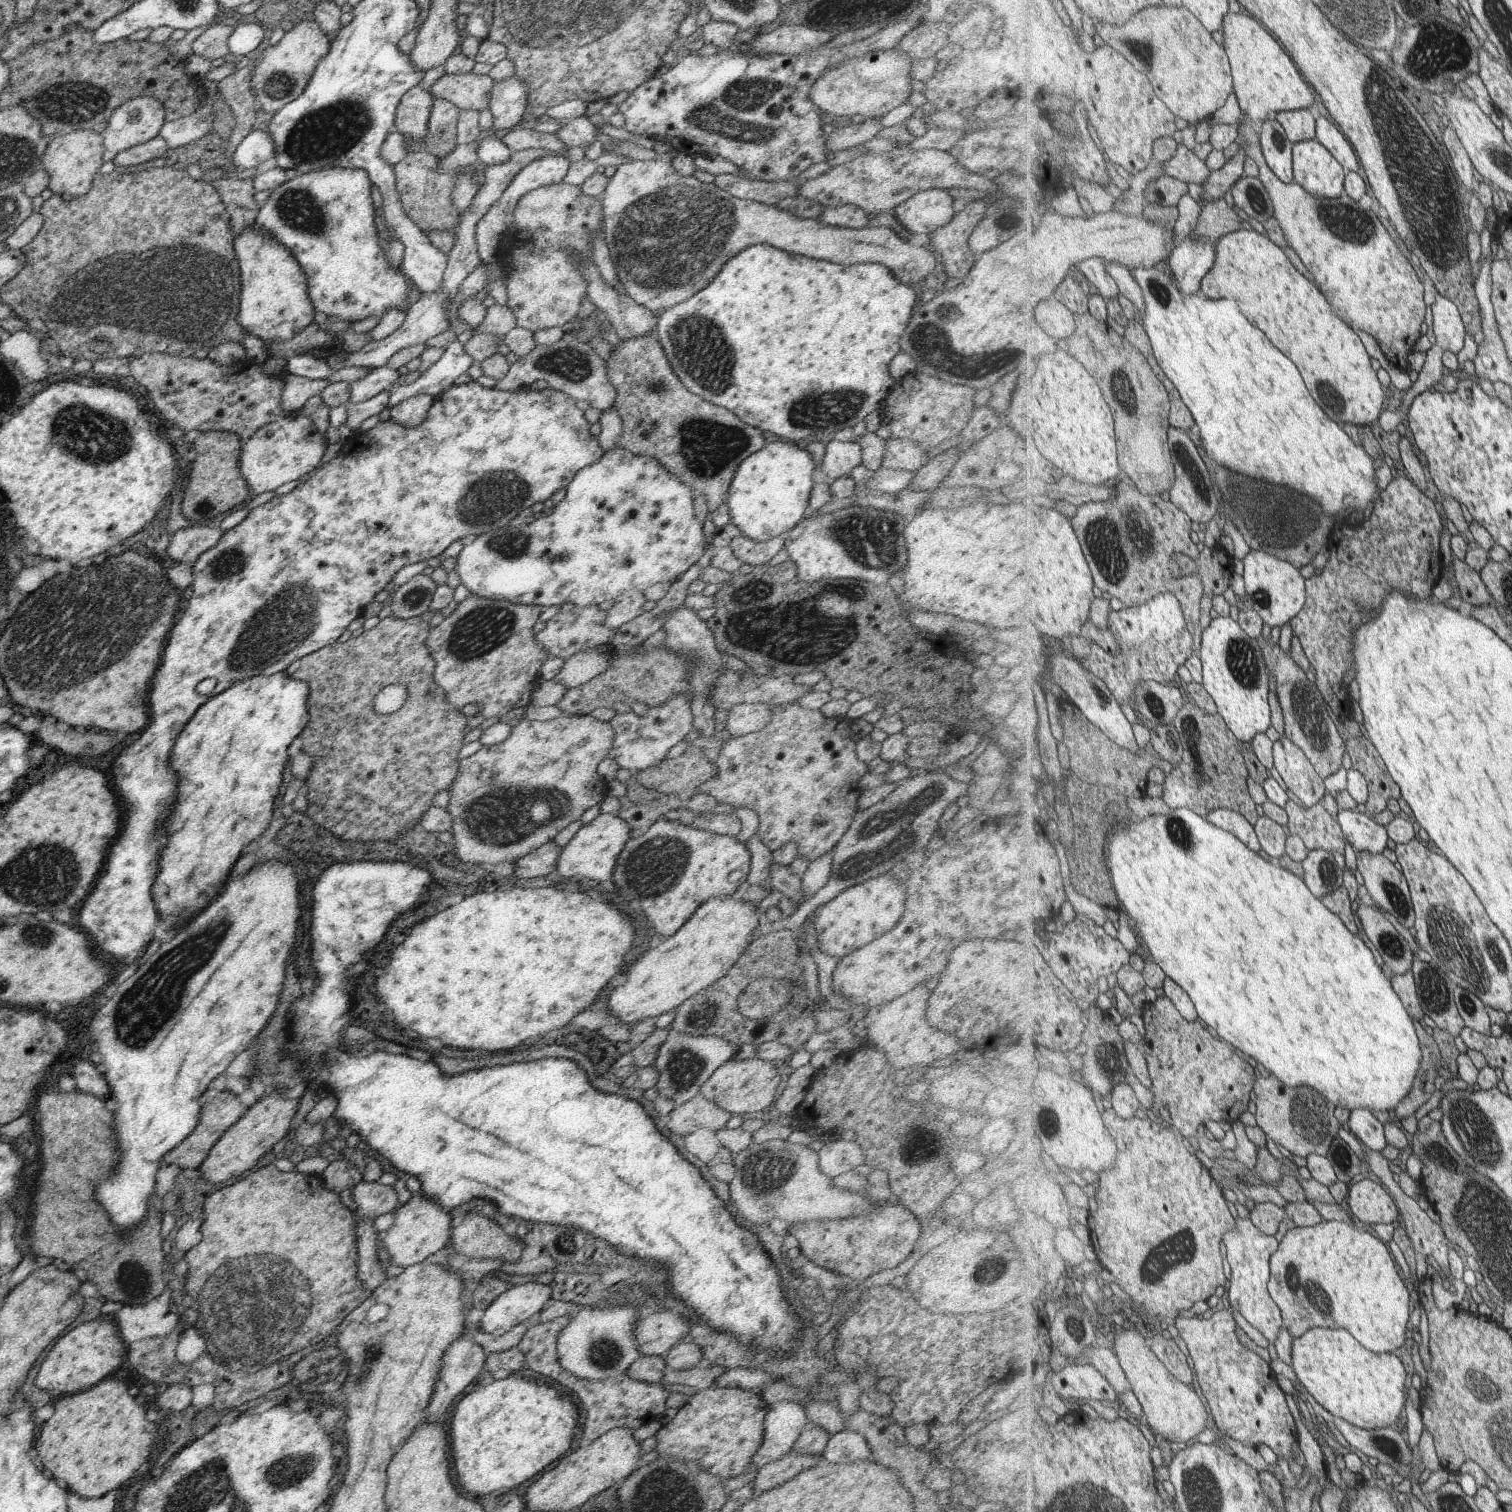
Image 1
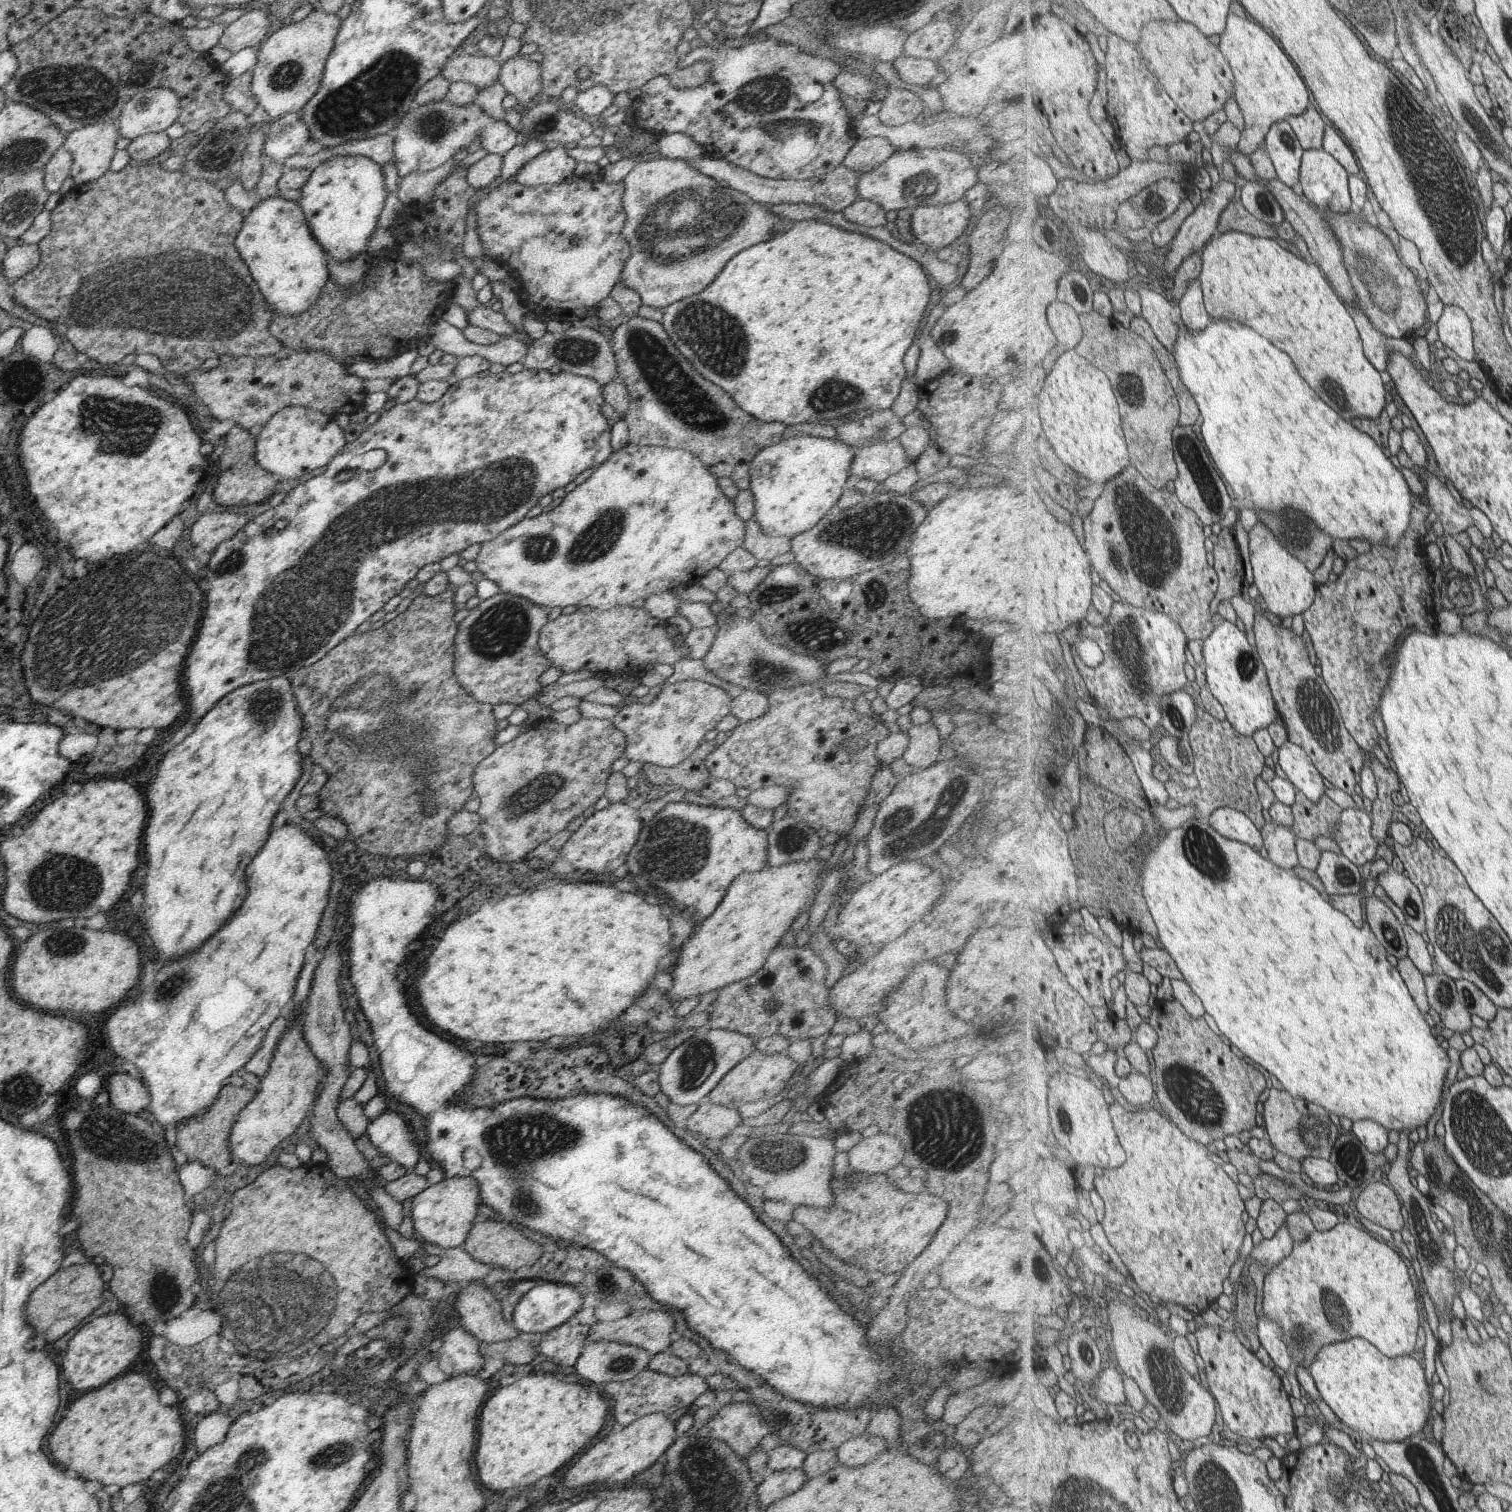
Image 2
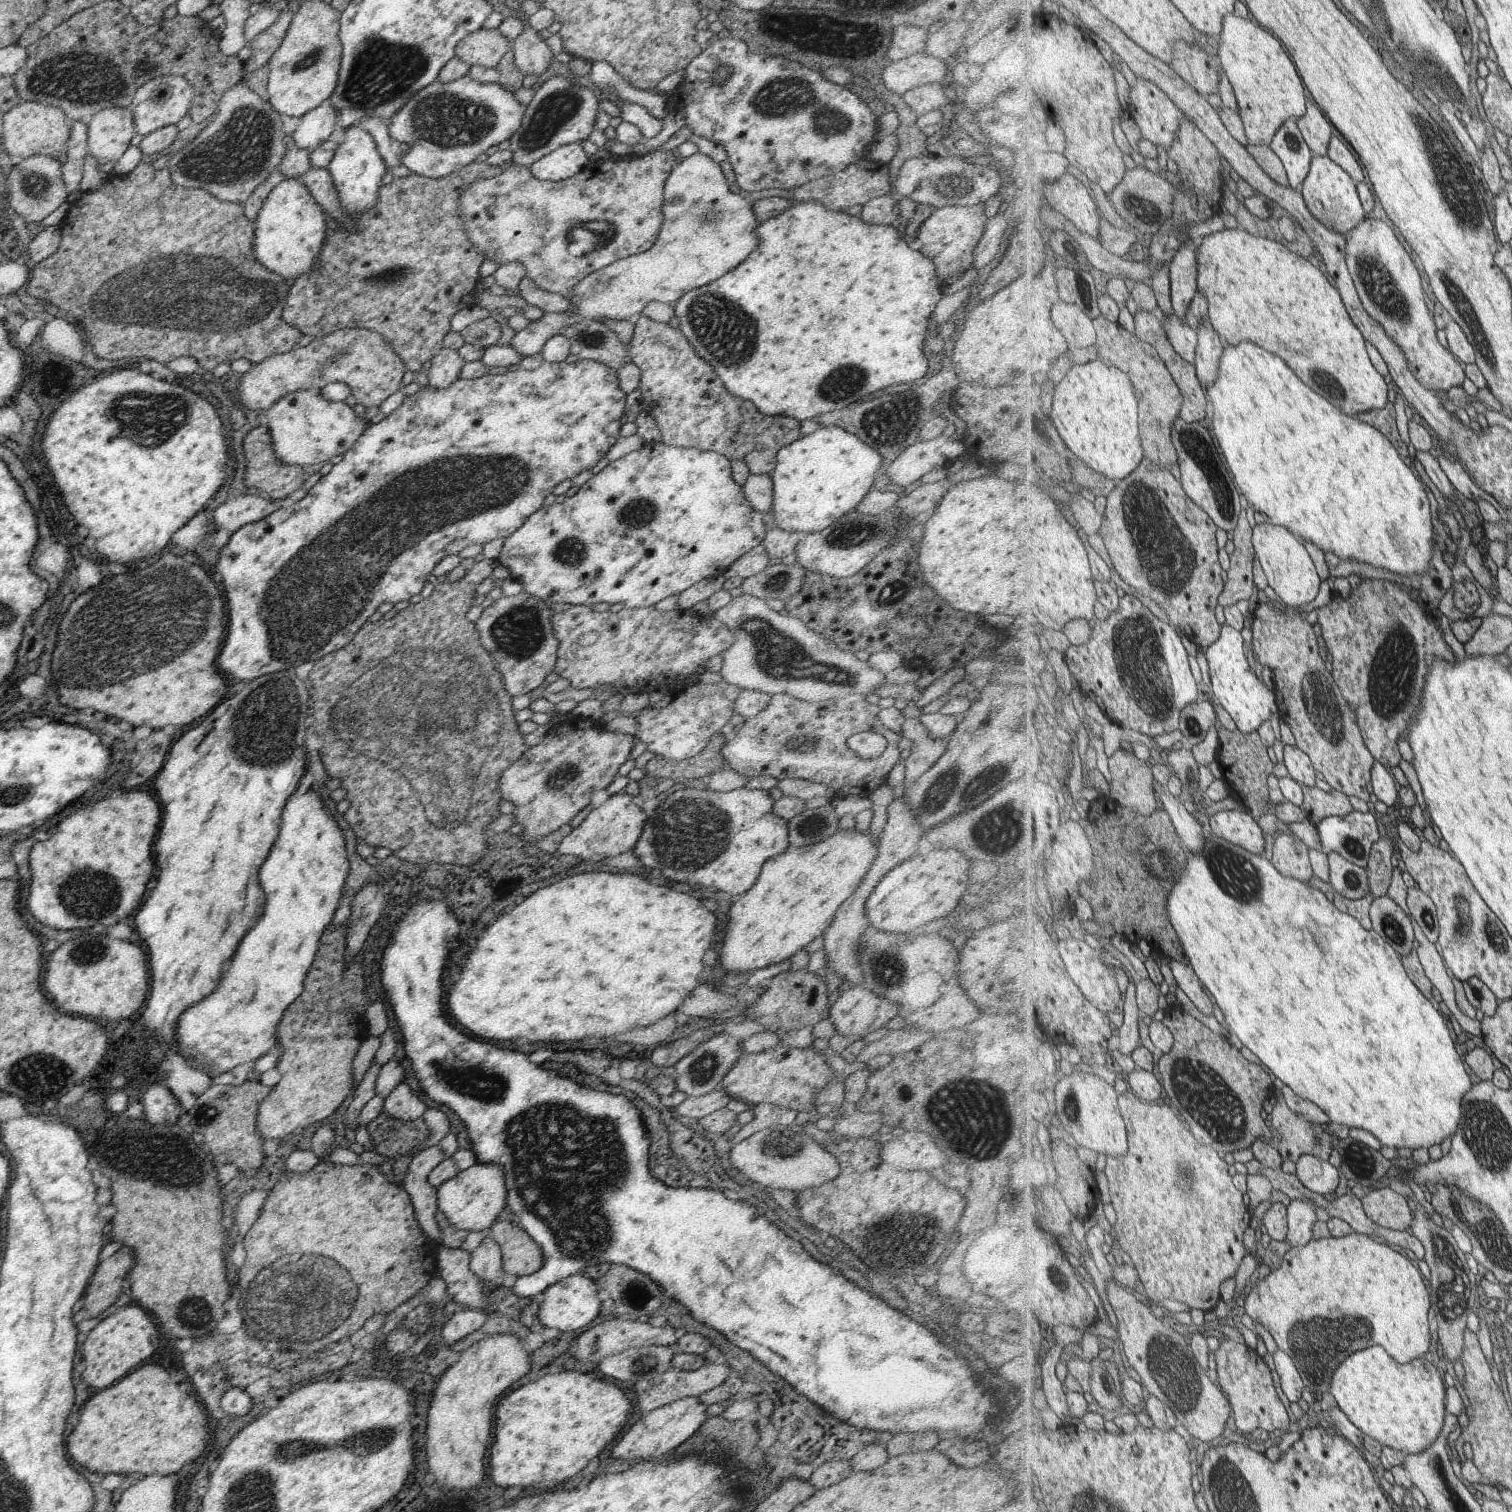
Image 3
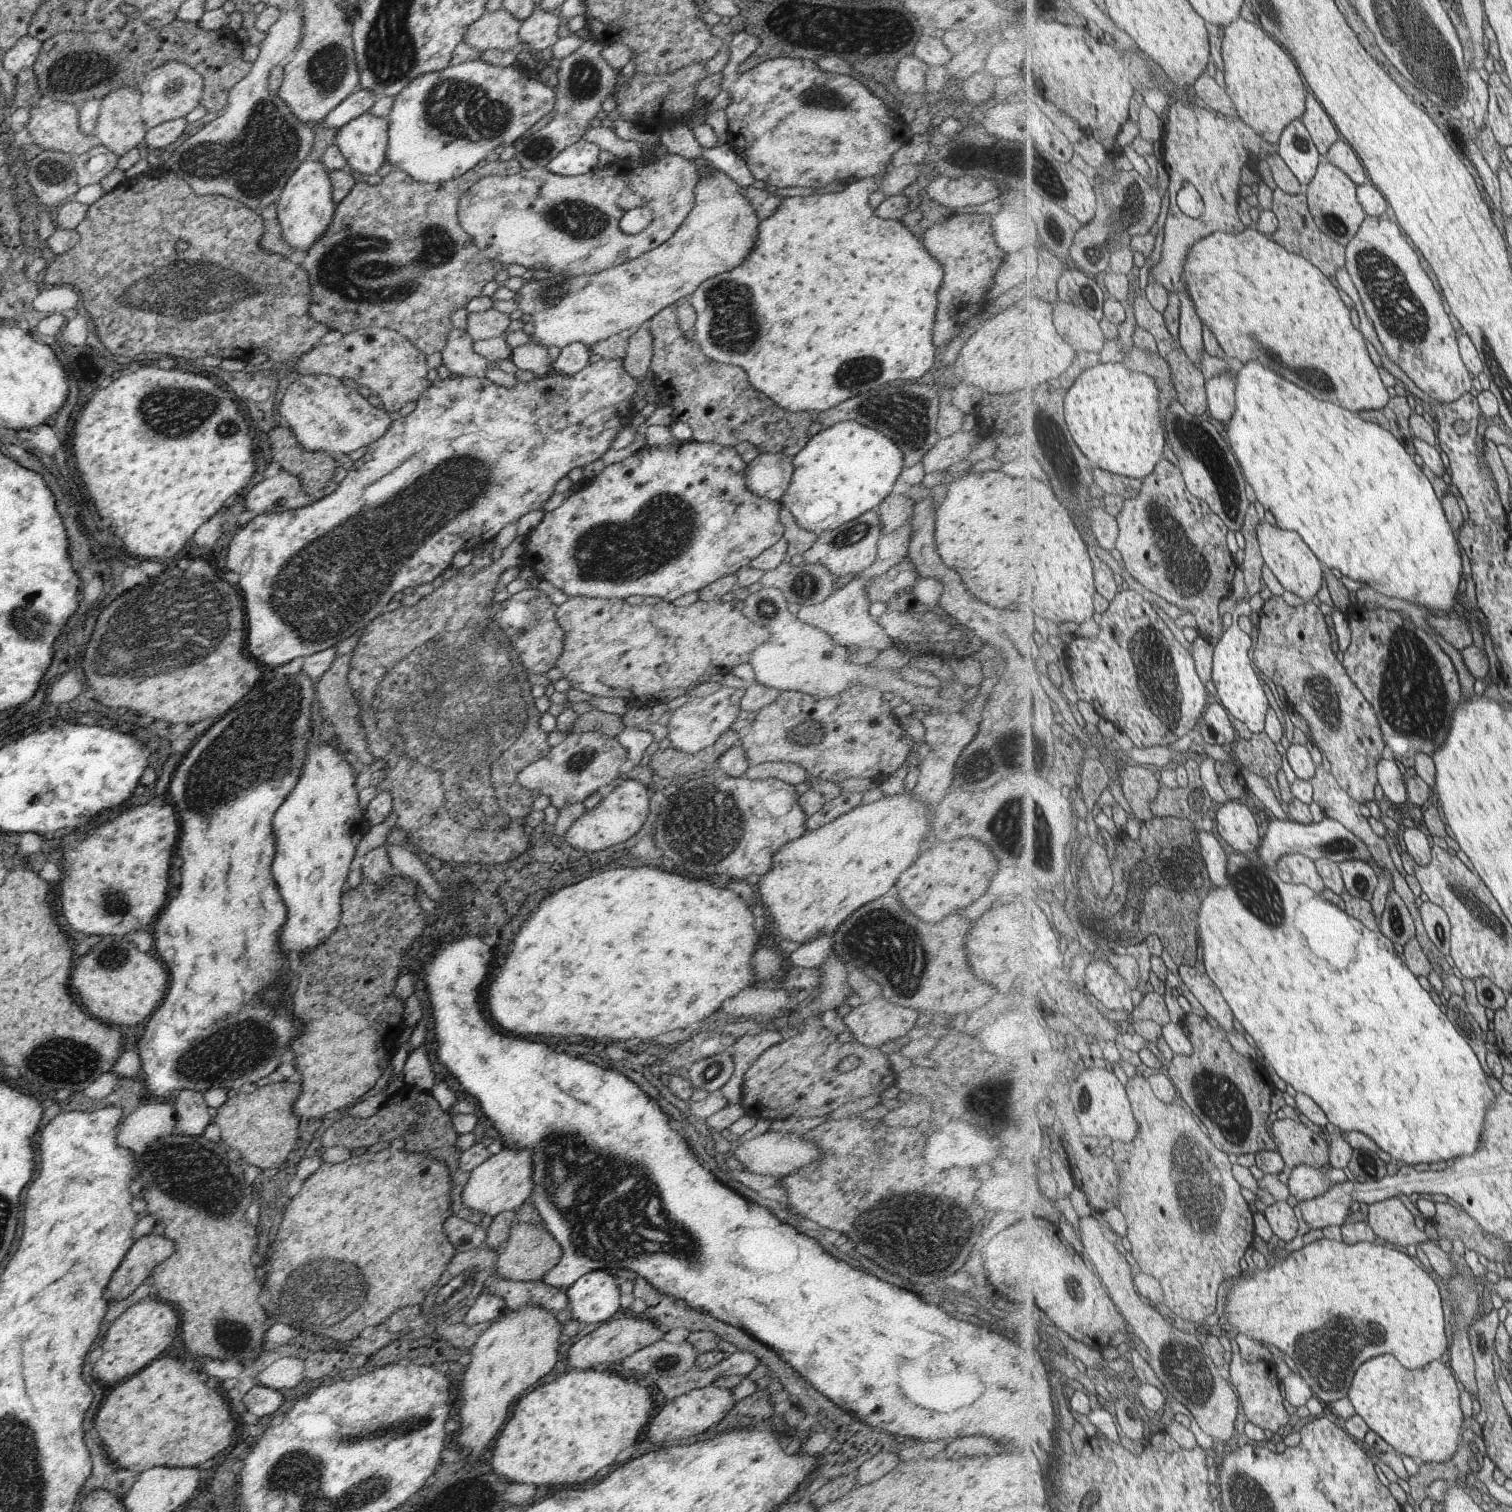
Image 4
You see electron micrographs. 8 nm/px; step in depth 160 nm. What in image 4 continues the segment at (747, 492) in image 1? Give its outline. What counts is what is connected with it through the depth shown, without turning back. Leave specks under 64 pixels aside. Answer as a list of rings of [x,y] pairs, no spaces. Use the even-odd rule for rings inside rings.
[[[854,420],[838,422],[812,436],[805,446],[792,457],[793,472],[780,496],[781,508],[787,509],[797,525],[815,534],[830,531],[860,514],[879,506],[889,494],[904,466],[904,456],[899,447],[874,428]]]

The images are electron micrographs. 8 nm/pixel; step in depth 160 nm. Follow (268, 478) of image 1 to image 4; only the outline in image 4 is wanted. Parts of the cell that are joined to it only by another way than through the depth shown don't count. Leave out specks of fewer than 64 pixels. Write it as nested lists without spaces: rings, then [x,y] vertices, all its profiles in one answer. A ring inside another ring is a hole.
[[[299,375],[289,384],[279,405],[279,414],[283,424],[292,430],[298,443],[304,451],[325,451],[335,455],[346,455],[357,450],[360,446],[367,446],[382,434],[386,433],[392,422],[388,413],[382,409],[375,409],[366,398],[341,382],[341,379],[332,378],[331,375]]]

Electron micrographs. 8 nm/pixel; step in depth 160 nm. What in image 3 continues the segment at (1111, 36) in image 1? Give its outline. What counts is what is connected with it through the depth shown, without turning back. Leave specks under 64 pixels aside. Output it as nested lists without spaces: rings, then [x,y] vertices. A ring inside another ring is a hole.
[[[1185,41],[1176,43],[1174,61],[1169,63],[1191,86],[1204,97],[1219,94],[1223,68],[1219,57],[1213,57],[1199,46]]]

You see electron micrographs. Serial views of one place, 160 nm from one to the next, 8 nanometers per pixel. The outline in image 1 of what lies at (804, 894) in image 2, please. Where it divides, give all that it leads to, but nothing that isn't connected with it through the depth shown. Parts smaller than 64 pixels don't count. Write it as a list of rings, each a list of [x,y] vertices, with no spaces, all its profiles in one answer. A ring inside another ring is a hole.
[[[711,897],[708,898],[704,903],[701,903],[697,910],[687,919],[687,922],[683,923],[683,926],[679,927],[679,930],[676,930],[670,937],[666,937],[662,940],[656,941],[652,944],[652,947],[646,951],[640,958],[638,958],[627,970],[623,970],[623,974],[627,975],[627,981],[621,986],[614,987],[611,994],[609,994],[609,999],[607,1000],[608,1009],[611,1012],[611,1020],[618,1018],[625,1021],[630,1025],[635,1025],[641,1020],[651,1018],[653,1016],[659,1016],[660,1014],[667,1012],[668,1010],[674,1010],[677,1008],[684,1000],[687,1000],[690,996],[697,994],[700,990],[707,988],[710,984],[713,984],[716,980],[719,980],[721,977],[726,975],[729,972],[729,969],[735,964],[735,961],[742,955],[742,952],[746,946],[752,941],[753,930],[757,928],[755,925],[756,918],[752,914],[752,906],[744,905],[743,901],[736,901],[735,897]]]

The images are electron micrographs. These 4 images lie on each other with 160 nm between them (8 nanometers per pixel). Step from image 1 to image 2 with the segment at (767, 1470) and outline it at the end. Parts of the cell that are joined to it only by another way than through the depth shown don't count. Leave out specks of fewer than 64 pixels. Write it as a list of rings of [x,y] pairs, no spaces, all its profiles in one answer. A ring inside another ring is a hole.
[[[805,1469],[775,1471],[765,1478],[763,1482],[757,1484],[754,1494],[759,1498],[761,1506],[767,1508],[769,1504],[773,1504],[775,1500],[793,1494],[793,1490],[797,1490],[801,1484],[805,1484]]]

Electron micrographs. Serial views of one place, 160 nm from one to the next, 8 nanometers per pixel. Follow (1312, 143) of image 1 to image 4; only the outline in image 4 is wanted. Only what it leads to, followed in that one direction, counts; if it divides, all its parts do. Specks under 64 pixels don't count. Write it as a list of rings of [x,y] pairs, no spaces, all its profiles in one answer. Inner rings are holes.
[[[1323,160],[1318,173],[1306,189],[1310,211],[1317,226],[1333,240],[1343,246],[1354,240],[1366,220],[1366,210],[1358,199],[1358,185],[1356,185],[1338,166]]]

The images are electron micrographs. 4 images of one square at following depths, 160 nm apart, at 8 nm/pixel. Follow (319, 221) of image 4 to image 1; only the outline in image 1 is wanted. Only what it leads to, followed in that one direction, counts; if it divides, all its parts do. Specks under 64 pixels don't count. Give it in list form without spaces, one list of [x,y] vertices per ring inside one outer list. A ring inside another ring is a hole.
[[[252,224],[245,227],[232,242],[234,255],[240,268],[240,297],[237,306],[237,318],[239,318],[241,332],[255,334],[264,344],[280,343],[299,334],[312,320],[314,306],[308,297],[308,280],[304,277],[304,270],[300,269],[299,263],[292,257],[289,249],[262,233],[261,229],[254,229]]]

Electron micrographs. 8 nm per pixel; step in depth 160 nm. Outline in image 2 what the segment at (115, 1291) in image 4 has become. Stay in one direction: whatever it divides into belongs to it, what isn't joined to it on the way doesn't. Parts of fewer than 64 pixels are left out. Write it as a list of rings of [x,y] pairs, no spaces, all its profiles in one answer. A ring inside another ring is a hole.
[[[93,1262],[76,1264],[57,1270],[49,1280],[33,1290],[27,1302],[27,1322],[35,1326],[35,1334],[45,1334],[47,1342],[63,1336],[71,1328],[79,1326],[93,1310],[99,1306],[105,1294],[105,1283],[101,1280],[101,1272]]]

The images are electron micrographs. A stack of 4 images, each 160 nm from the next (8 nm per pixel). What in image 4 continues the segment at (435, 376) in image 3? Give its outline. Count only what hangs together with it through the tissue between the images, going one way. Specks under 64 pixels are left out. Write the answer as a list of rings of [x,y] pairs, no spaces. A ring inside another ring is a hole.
[[[452,328],[440,351],[442,365],[461,377],[484,377],[488,362],[472,349],[473,340],[465,329]]]

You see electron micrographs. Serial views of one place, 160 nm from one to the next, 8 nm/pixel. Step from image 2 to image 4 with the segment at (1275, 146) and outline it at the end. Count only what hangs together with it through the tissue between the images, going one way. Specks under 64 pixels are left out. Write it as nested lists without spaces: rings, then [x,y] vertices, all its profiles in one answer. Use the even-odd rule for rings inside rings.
[[[1297,119],[1291,122],[1283,131],[1277,145],[1279,154],[1301,181],[1302,188],[1306,191],[1318,173],[1318,168],[1324,158],[1303,120]]]

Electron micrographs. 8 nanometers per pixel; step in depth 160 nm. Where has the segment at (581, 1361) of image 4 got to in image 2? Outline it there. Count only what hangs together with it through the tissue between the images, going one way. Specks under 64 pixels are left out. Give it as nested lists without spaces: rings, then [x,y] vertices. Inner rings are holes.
[[[660,1310],[630,1313],[626,1318],[610,1322],[595,1322],[588,1328],[587,1340],[612,1341],[643,1348],[655,1355],[668,1351],[669,1334],[674,1322],[669,1314]]]

